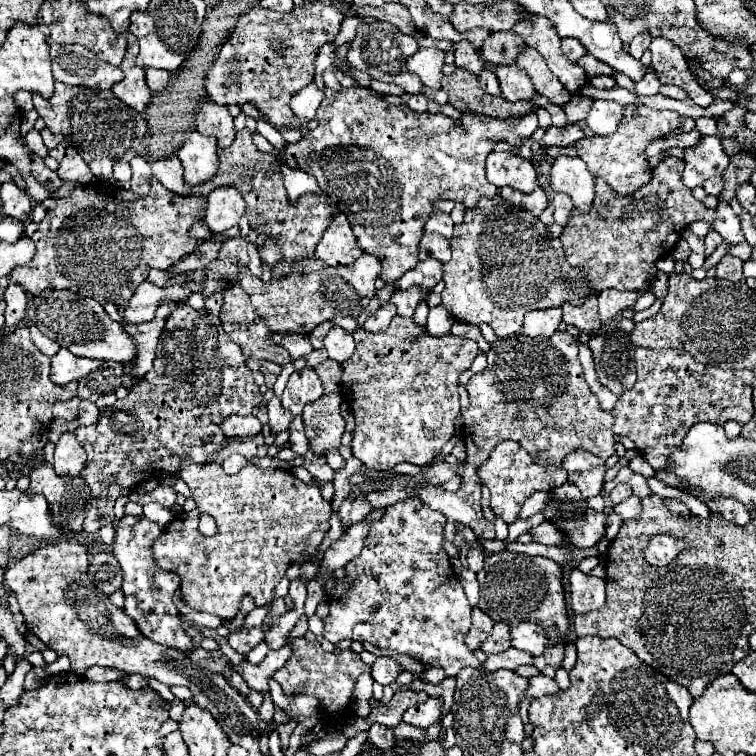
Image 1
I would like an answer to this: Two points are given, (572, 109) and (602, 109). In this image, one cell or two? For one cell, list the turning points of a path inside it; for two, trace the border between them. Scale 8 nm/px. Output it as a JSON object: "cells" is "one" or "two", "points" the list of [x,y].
{"cells":"two","points":[[585,120],[588,117],[588,112],[590,111],[590,108],[592,108],[592,104],[593,101],[595,101],[595,99]]}

